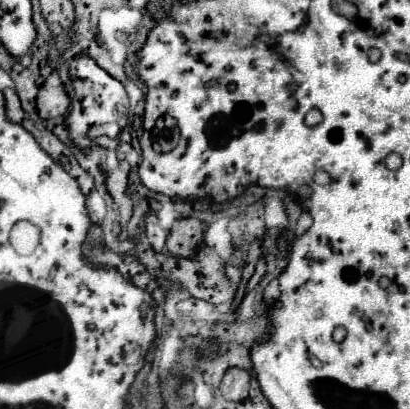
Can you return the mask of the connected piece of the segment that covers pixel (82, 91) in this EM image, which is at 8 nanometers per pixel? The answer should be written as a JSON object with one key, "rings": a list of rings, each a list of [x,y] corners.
{"rings":[[[77,54],[71,64],[69,64],[69,78],[73,82],[75,94],[71,100],[71,110],[65,116],[65,126],[67,132],[73,140],[73,144],[81,150],[89,146],[101,146],[105,150],[117,150],[119,140],[109,138],[109,136],[99,136],[99,138],[89,138],[89,128],[93,124],[105,124],[105,122],[127,122],[127,112],[129,112],[129,98],[119,80],[115,80],[111,74],[107,74],[89,54]]]}

